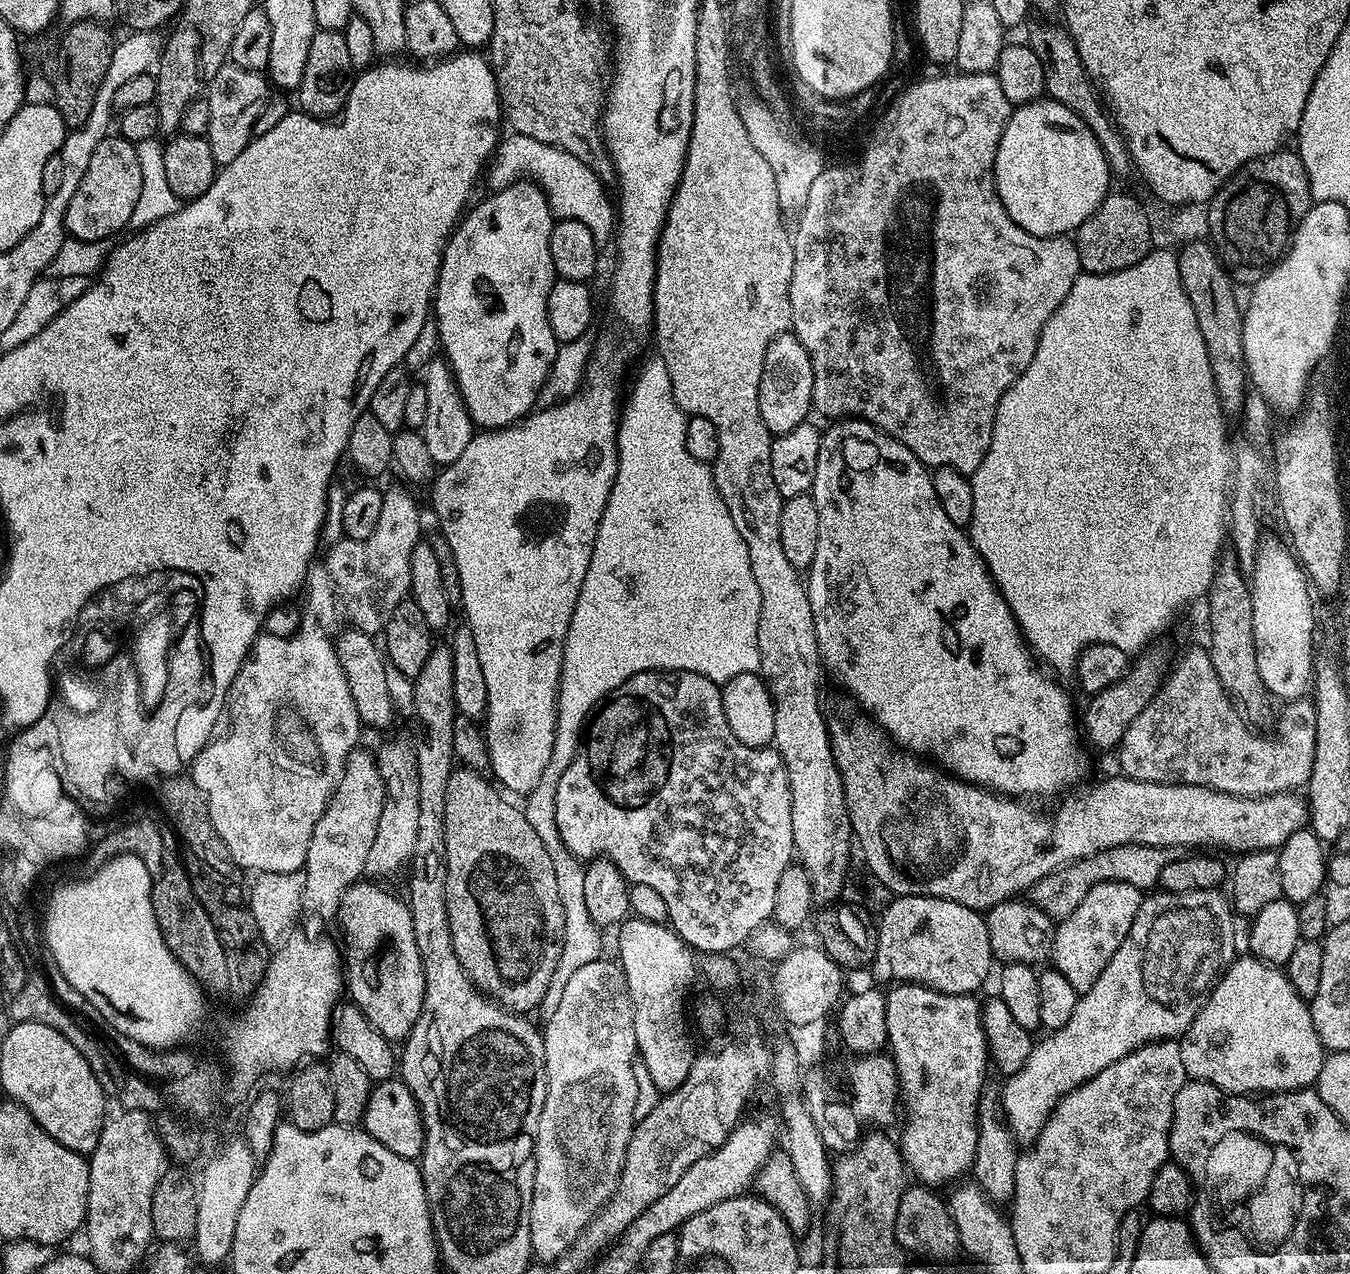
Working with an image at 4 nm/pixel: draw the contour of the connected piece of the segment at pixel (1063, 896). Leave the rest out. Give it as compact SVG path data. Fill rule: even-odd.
M1145 844L1114 846L1090 858L1082 858L1072 864L1055 868L1054 871L1046 874L1046 878L1038 878L1038 882L1030 889L1030 900L1053 922L1059 922L1074 914L1074 910L1078 910L1082 898L1090 894L1090 886L1098 886L1098 882L1128 882L1130 886L1141 890L1155 889L1160 883L1163 867L1177 856L1178 852L1175 848L1155 848Z

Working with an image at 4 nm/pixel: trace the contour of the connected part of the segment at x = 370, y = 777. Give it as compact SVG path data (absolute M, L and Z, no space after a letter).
M357 750L351 752L344 767L342 778L328 799L326 810L322 818L318 818L318 826L314 826L314 834L310 838L310 846L306 850L302 879L304 895L300 897L302 909L303 935L320 938L325 935L324 926L328 920L335 921L340 911L340 899L346 894L348 887L357 883L365 875L370 846L374 846L374 834L378 830L378 818L382 814L384 805L384 777L380 775L380 764L375 755Z

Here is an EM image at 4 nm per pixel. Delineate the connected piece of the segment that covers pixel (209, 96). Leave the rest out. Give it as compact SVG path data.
M226 62L214 74L214 78L206 85L206 99L210 106L210 126L206 139L210 146L210 154L214 154L217 165L223 166L234 162L234 158L238 158L238 154L242 154L242 150L246 150L249 140L253 139L254 122L258 118L258 114L262 114L269 95L270 84L264 72L242 70L237 64Z

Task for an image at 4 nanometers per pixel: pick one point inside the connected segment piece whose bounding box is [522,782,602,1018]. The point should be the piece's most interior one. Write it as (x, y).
(582, 939)

